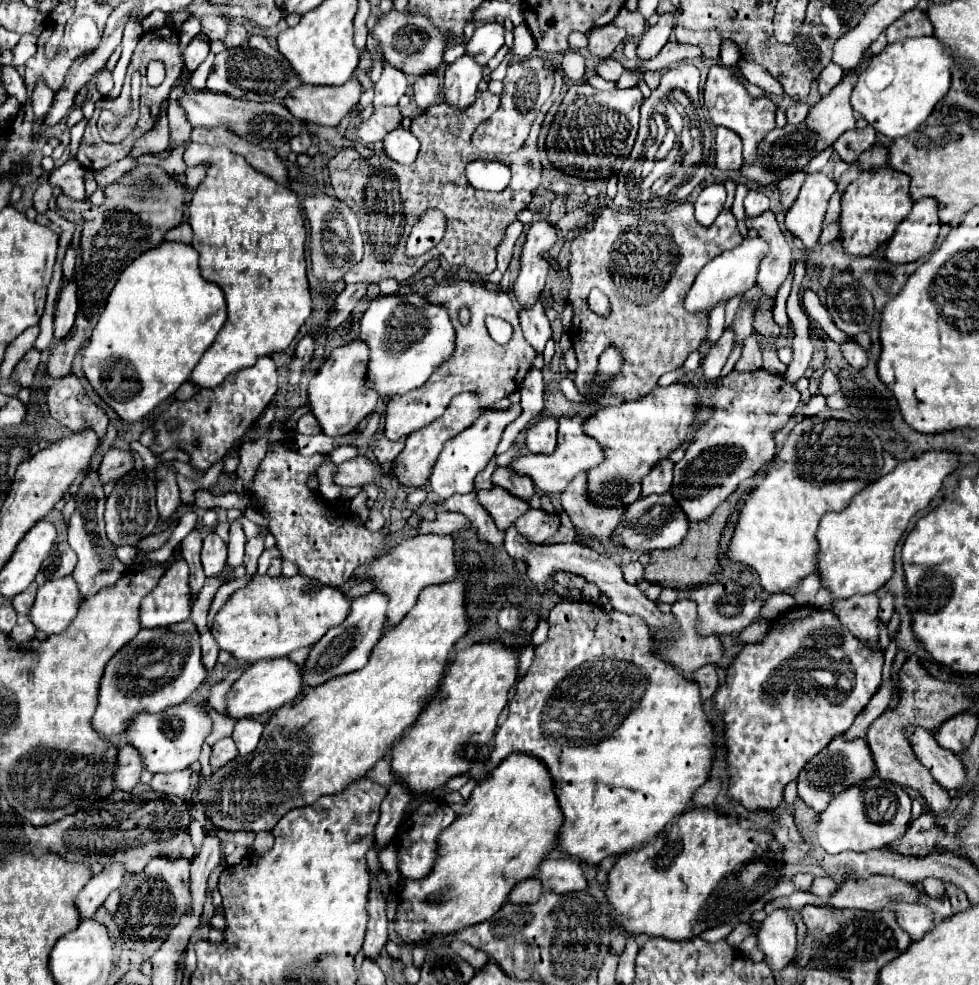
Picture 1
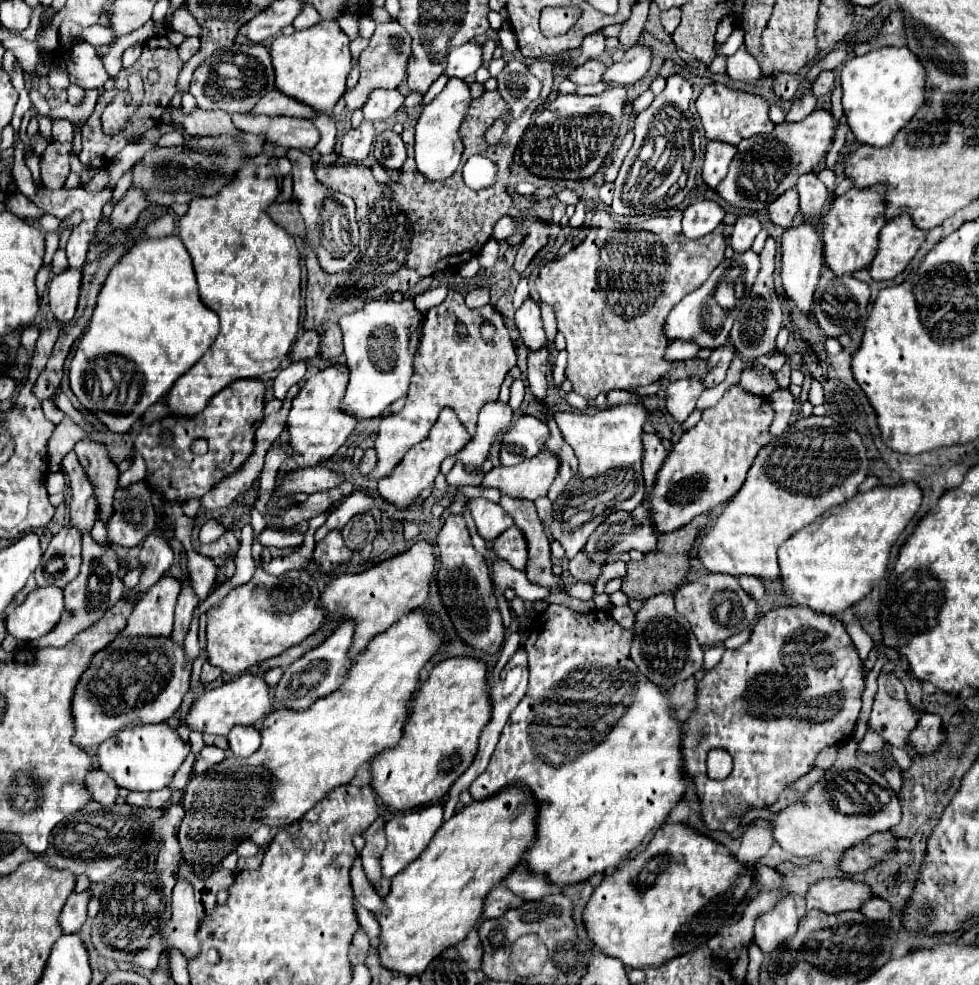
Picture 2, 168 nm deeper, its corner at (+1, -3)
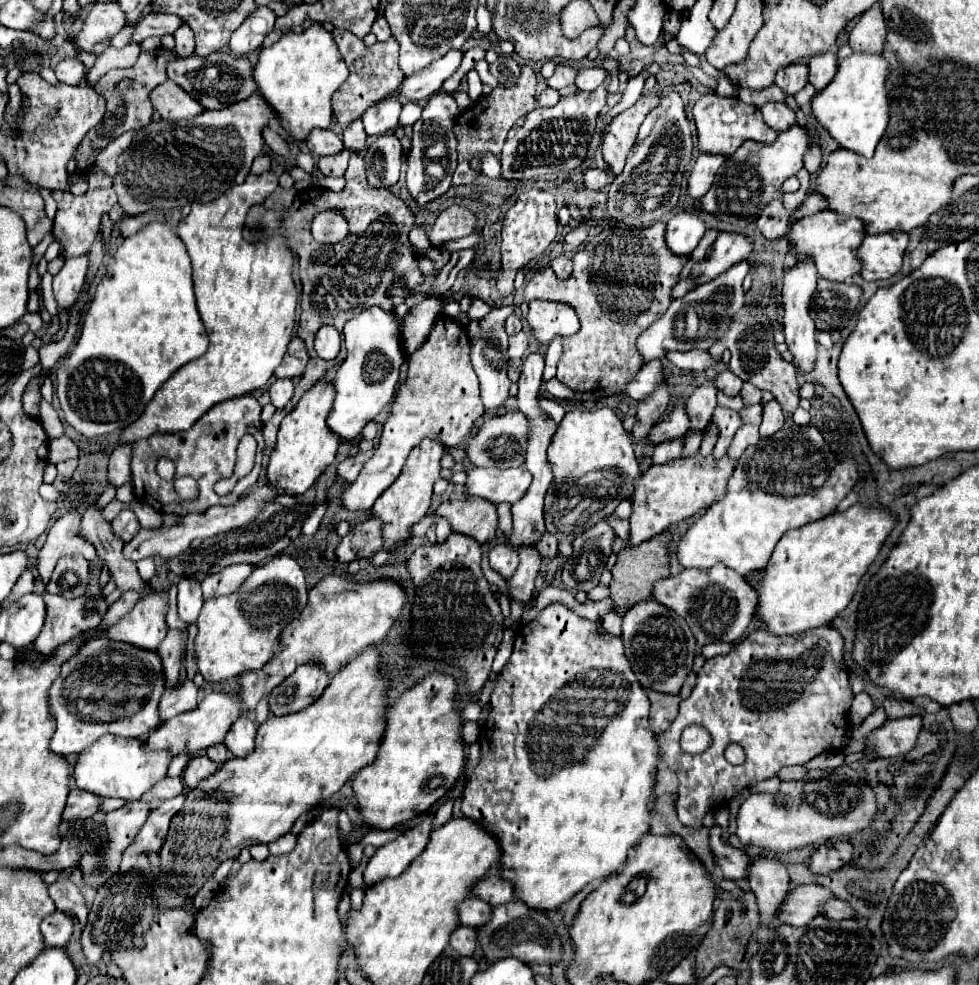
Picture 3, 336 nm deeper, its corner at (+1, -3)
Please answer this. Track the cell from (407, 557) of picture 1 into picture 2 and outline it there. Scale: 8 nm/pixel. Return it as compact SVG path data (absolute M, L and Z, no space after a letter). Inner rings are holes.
M415 541L405 553L389 557L367 571L353 575L337 575L321 593L321 605L329 613L343 613L347 619L357 621L355 641L351 645L351 657L357 657L375 635L387 631L405 613L421 607L429 597L431 579L435 575L435 553L429 541Z

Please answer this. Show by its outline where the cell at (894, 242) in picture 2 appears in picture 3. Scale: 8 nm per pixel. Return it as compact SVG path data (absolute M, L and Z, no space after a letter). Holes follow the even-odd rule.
M901 231L867 235L857 251L857 259L861 261L861 277L865 281L893 277L903 265L903 253L907 243L909 235Z

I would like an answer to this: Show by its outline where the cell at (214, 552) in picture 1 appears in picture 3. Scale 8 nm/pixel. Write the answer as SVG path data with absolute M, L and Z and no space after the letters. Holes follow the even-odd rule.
M181 579L179 585L179 595L177 595L177 611L179 617L187 623L193 623L203 607L203 595L201 595L201 585L193 579Z

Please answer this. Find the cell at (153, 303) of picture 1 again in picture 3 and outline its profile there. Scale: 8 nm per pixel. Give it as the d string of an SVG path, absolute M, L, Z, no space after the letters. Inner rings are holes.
M149 223L135 235L123 239L109 259L103 279L83 317L83 329L73 351L57 369L57 397L65 421L83 437L93 439L121 431L137 421L155 391L185 363L201 357L209 347L209 337L197 313L191 261L179 235L167 223Z

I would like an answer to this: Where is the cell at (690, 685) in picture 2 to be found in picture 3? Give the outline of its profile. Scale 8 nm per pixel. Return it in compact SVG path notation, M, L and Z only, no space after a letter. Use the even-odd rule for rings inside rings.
M647 689L647 697L651 701L649 729L653 731L653 735L661 735L671 727L673 719L677 717L681 697L679 695L661 695L651 689Z

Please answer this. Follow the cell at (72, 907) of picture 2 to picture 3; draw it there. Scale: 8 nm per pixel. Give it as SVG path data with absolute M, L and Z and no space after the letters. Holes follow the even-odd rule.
M61 911L45 917L41 923L41 935L45 947L65 947L73 933L73 919Z

